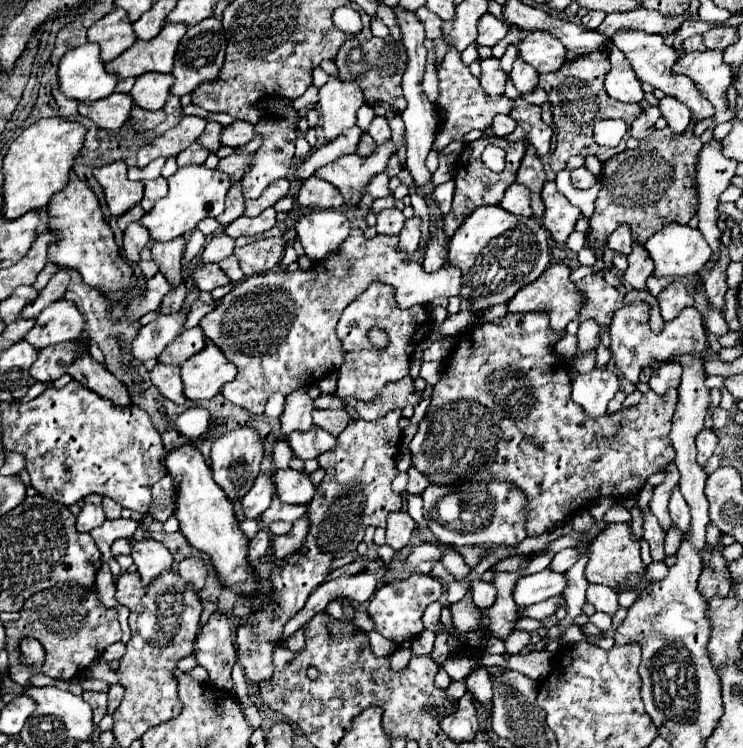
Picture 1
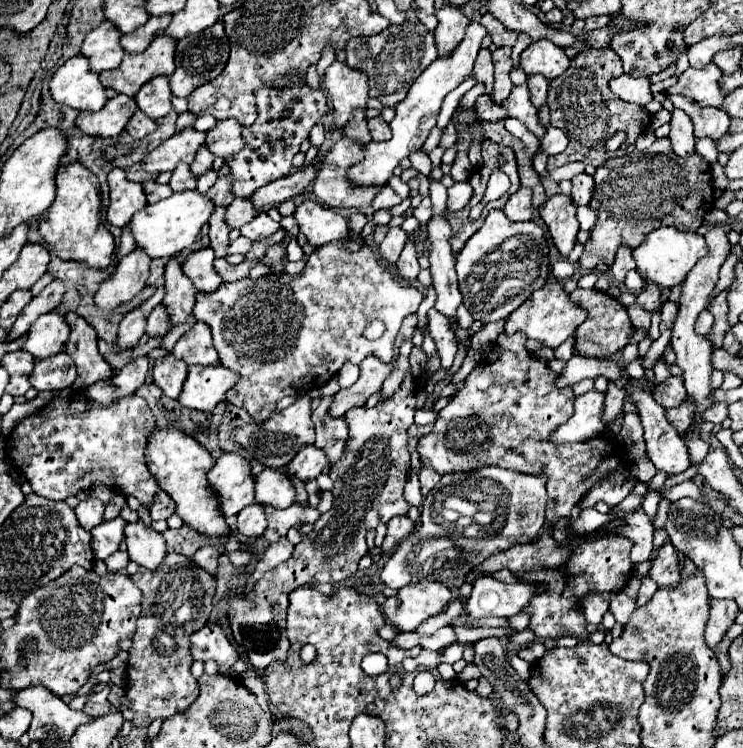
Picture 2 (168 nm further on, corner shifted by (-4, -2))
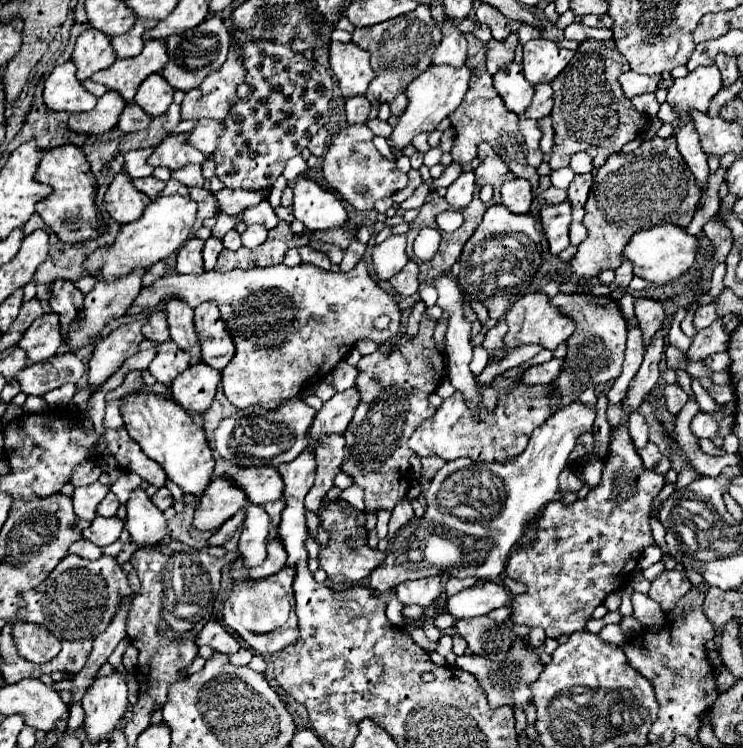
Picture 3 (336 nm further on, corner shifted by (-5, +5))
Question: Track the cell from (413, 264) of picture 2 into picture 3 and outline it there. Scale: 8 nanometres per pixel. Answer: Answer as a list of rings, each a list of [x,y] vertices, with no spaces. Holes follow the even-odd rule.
[[[410,260],[408,266],[404,266],[404,270],[400,270],[400,274],[394,274],[390,278],[390,286],[394,288],[394,292],[398,296],[412,296],[418,292],[418,266]]]

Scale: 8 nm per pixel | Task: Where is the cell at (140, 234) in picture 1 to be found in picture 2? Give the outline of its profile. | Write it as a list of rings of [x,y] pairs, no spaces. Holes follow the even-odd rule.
[[[135,249],[129,255],[125,255],[115,273],[103,281],[99,291],[95,293],[95,303],[101,309],[113,309],[119,303],[129,301],[135,293],[139,293],[149,277],[149,263],[151,257],[145,253],[145,249]]]

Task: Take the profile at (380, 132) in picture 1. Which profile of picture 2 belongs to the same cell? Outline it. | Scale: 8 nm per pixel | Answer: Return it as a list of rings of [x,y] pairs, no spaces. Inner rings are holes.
[[[383,117],[369,119],[369,131],[373,135],[373,141],[387,141],[387,139],[391,139],[391,129],[383,121]]]

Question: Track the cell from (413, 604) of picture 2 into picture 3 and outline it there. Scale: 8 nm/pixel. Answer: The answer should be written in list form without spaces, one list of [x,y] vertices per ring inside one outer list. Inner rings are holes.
[[[428,576],[420,580],[402,582],[396,586],[396,596],[404,606],[418,604],[422,608],[434,604],[442,592],[442,578],[440,576]]]

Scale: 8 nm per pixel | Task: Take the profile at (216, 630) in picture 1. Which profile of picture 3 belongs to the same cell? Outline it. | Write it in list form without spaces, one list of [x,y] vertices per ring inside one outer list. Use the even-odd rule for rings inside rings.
[[[210,620],[204,628],[202,628],[202,632],[198,634],[198,638],[196,638],[196,644],[198,646],[210,646],[212,650],[216,650],[216,652],[222,652],[222,654],[236,654],[238,650],[240,650],[240,644],[238,644],[238,640],[222,626],[222,624],[218,624],[216,620]]]

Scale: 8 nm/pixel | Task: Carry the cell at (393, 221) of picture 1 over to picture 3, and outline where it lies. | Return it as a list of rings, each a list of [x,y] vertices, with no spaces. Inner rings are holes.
[[[390,236],[372,250],[374,272],[376,278],[382,282],[390,280],[396,272],[400,272],[408,260],[410,258],[406,254],[406,236]]]

